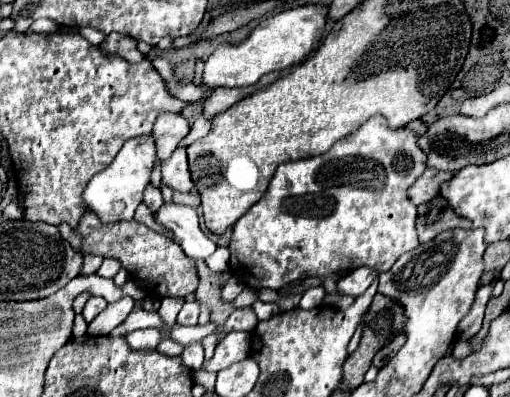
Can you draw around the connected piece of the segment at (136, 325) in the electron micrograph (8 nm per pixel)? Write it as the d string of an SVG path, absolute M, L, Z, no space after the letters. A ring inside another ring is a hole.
M136 301L136 307L138 307L138 309L136 309L120 327L116 327L110 335L120 337L120 335L124 335L124 333L130 333L130 331L136 331L136 329L144 329L144 327L162 329L160 317L158 317L156 313L152 313L152 311L144 311L144 309L142 309L142 301Z

